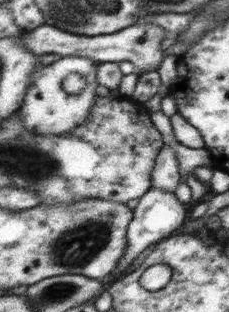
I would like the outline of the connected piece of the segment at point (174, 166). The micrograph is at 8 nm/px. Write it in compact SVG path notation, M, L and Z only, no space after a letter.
M163 145L156 158L151 187L159 187L159 189L163 189L167 193L175 194L175 189L177 189L181 181L180 166L176 155L177 153L169 145Z

